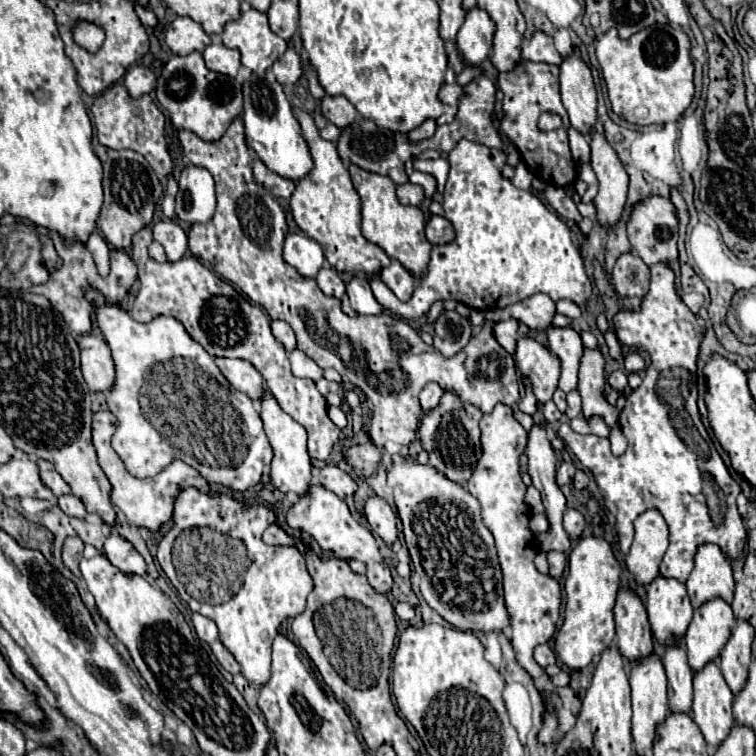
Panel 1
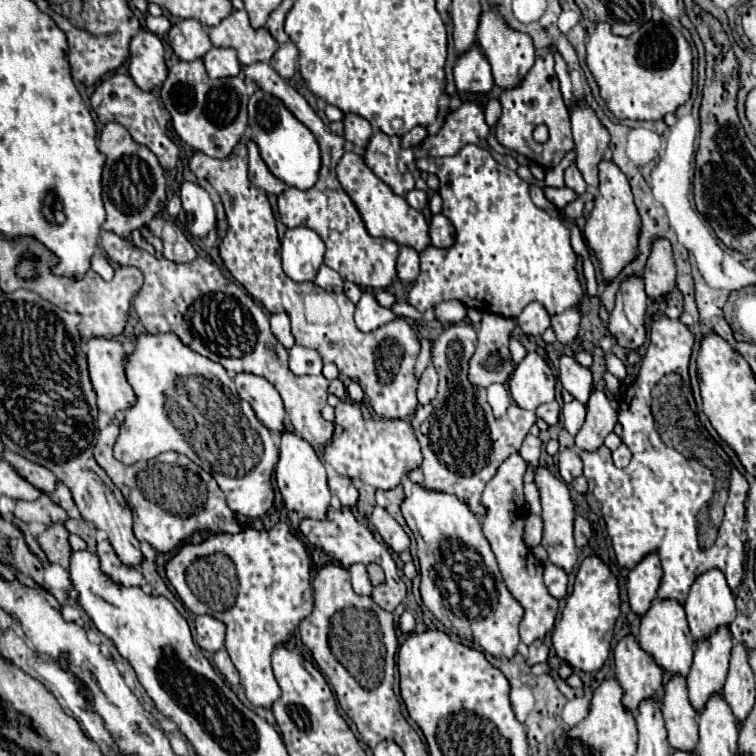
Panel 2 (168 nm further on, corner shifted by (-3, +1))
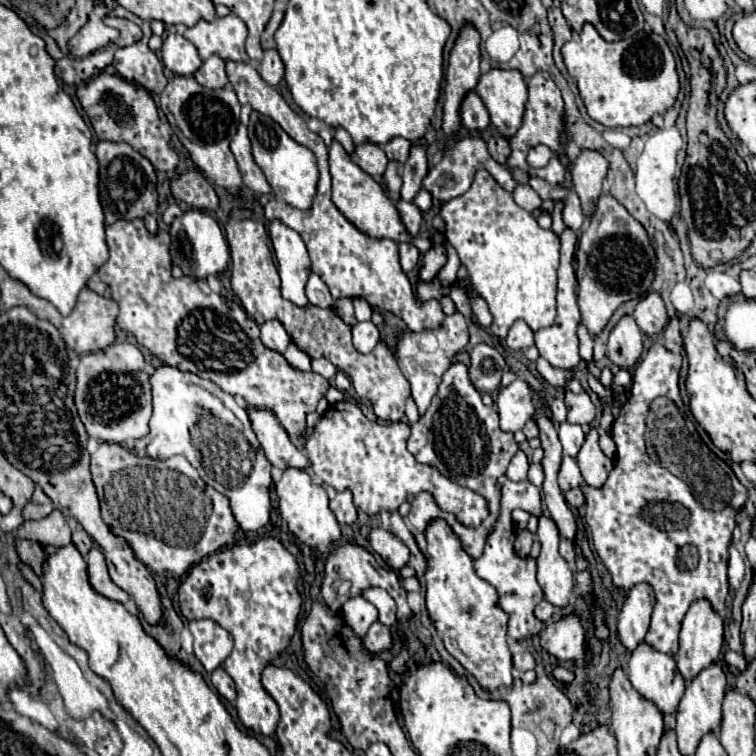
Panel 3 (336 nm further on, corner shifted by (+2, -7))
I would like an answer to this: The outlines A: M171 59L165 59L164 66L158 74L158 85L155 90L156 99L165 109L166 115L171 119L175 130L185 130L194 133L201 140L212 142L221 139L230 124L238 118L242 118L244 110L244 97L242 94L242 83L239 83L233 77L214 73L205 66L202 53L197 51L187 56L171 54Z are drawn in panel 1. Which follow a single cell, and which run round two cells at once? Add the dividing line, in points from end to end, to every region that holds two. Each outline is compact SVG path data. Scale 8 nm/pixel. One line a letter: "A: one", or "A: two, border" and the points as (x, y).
A: one

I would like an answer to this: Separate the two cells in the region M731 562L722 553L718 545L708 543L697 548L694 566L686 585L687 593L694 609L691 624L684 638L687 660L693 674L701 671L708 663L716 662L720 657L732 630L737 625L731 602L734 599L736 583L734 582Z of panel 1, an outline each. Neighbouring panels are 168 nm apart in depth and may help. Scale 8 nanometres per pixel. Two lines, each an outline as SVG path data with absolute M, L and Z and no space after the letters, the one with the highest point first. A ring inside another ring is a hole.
M708 543L697 548L693 569L684 584L692 609L717 598L731 604L736 588L731 568L731 562L718 545Z
M724 599L709 600L694 610L683 642L693 674L718 660L737 622L732 605Z

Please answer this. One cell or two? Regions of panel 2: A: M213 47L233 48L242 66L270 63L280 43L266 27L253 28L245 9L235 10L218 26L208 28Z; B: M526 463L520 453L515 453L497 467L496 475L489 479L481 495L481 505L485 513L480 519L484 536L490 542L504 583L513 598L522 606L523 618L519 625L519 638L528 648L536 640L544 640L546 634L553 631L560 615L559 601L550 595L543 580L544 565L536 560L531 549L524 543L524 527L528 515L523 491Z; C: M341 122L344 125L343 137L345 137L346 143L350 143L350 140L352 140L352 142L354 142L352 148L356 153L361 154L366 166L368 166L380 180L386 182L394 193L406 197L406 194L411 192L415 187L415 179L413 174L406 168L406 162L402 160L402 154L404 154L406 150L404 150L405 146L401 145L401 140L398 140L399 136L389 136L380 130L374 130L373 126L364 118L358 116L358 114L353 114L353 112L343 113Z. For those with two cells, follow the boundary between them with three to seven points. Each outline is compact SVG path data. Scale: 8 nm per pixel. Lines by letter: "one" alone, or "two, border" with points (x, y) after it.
A: one
B: one
C: two, border (374, 130), (367, 140), (362, 153)

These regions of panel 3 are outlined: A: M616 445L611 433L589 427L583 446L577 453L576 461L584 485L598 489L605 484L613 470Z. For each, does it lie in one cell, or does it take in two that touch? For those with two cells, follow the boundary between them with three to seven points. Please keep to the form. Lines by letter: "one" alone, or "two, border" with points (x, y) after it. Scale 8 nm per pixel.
A: two, border (598, 429), (598, 447), (609, 458), (613, 459)

